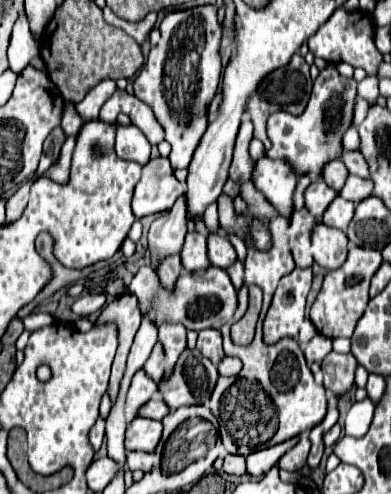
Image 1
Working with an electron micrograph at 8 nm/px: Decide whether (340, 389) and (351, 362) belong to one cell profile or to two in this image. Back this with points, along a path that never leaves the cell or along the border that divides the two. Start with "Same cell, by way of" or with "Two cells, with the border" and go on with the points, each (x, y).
Same cell, by way of (341, 388)

